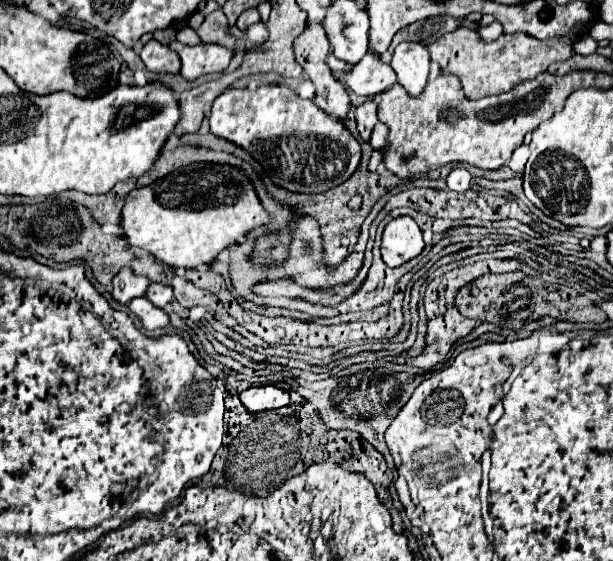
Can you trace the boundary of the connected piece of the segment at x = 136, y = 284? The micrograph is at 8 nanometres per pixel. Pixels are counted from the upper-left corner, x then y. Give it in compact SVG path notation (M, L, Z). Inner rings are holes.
M122 268L112 280L112 298L120 304L130 304L134 298L146 294L148 284L146 276L136 276L130 268Z

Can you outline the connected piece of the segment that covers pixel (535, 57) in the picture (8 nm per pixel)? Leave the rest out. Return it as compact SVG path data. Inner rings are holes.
M462 26L456 32L450 32L428 46L432 62L436 62L442 72L450 72L460 78L466 98L478 100L492 94L502 94L512 90L516 84L524 80L536 78L540 72L544 72L552 62L568 60L574 52L572 46L580 38L580 32L572 32L572 36L564 38L552 38L552 40L534 40L532 36L524 32L514 34L502 34L494 42L486 42L478 36L478 32Z

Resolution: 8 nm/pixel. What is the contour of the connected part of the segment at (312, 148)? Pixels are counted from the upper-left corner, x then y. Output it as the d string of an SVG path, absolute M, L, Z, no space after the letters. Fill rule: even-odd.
M286 86L222 92L212 104L210 132L244 148L272 178L274 186L298 194L326 192L348 180L360 164L360 144L346 126Z

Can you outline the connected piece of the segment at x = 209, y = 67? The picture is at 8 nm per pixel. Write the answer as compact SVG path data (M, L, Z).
M180 42L170 44L172 50L182 60L182 76L186 80L196 80L204 74L212 72L224 72L232 60L232 50L220 48L218 44L198 44L198 46L186 46Z

